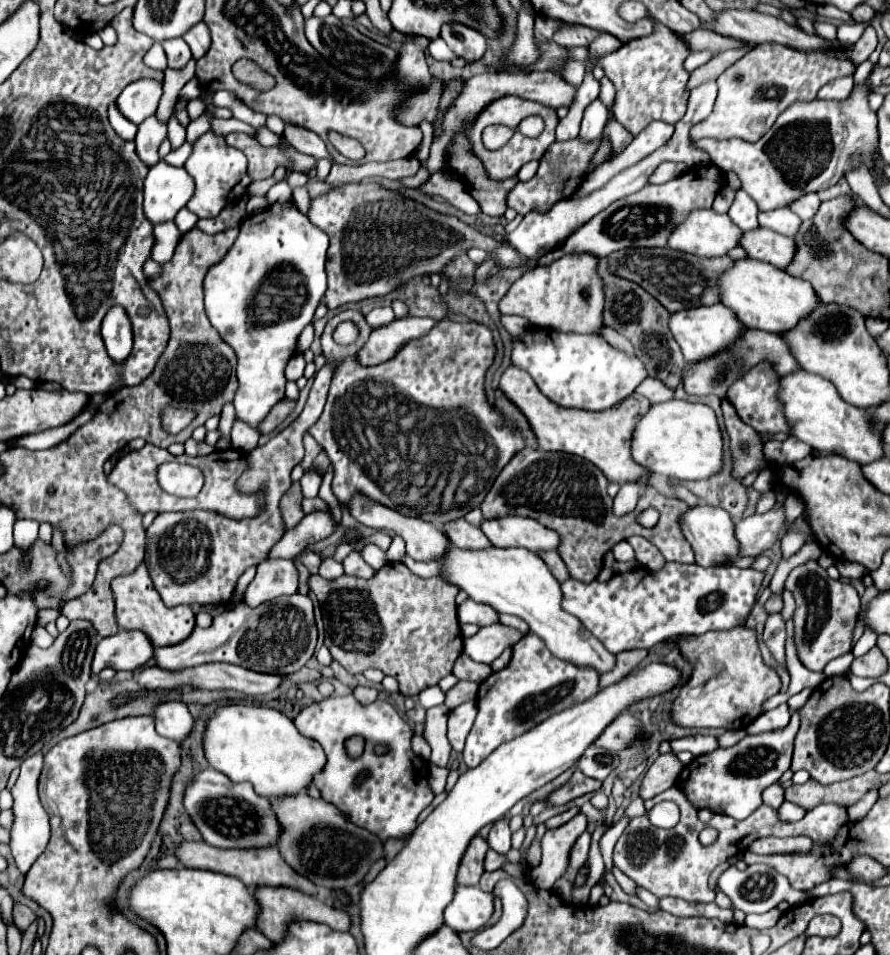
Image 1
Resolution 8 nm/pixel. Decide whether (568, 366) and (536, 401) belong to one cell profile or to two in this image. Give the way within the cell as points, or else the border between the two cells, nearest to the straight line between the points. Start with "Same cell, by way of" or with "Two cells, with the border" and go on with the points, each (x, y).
Two cells, with the border (512, 364), (525, 369), (533, 378), (533, 381), (535, 381), (537, 387), (549, 399), (558, 403), (561, 407), (602, 411), (628, 399), (635, 392)

